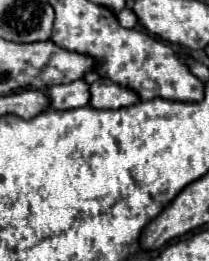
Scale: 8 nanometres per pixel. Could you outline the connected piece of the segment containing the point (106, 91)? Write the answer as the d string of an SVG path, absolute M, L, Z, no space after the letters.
M100 79L90 87L90 103L96 109L120 109L130 107L132 103L140 103L138 95L132 95L128 87L116 87L116 83L110 79Z

